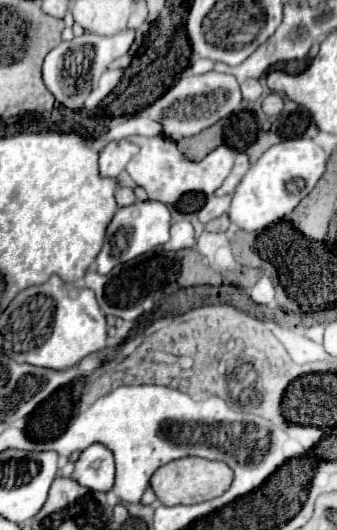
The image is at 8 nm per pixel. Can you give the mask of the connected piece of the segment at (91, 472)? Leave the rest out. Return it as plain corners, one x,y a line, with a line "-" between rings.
93,444
85,448
79,460
75,462
73,478
91,490
109,492
115,484
113,454
101,444

